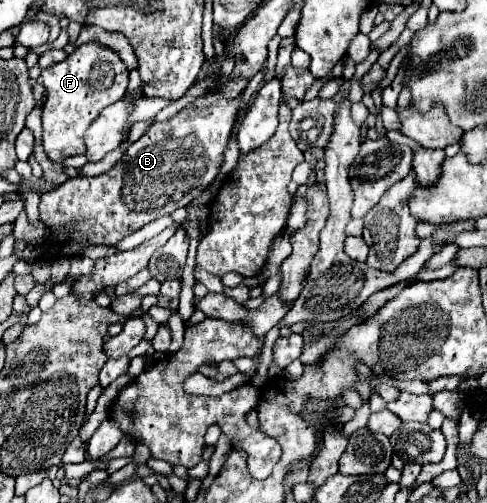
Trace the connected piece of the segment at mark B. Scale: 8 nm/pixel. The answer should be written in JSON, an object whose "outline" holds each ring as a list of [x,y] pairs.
{"outline":[[[221,92],[203,94],[193,104],[177,112],[171,120],[153,124],[135,144],[127,148],[123,158],[109,172],[99,174],[99,176],[75,176],[75,178],[69,178],[65,184],[53,188],[51,192],[41,194],[41,204],[39,204],[41,220],[51,230],[57,230],[65,226],[67,222],[75,220],[75,230],[65,240],[75,240],[81,246],[89,246],[89,244],[111,246],[119,242],[121,238],[125,238],[127,234],[137,232],[145,224],[165,214],[171,214],[177,208],[191,204],[203,190],[209,188],[209,184],[219,174],[223,152],[227,148],[241,100],[243,100],[243,94],[235,98],[227,98]]]}

